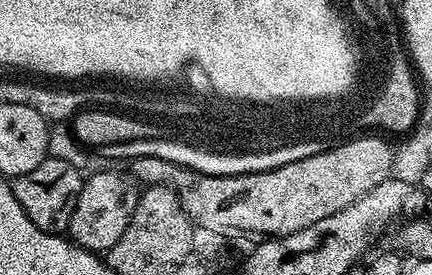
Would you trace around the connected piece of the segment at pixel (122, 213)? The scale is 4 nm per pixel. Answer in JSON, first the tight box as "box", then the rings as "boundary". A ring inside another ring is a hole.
{"box":[67,169,141,254],"boundary":[[[103,169],[92,177],[88,176],[77,195],[67,233],[70,240],[91,253],[106,254],[113,243],[121,239],[125,227],[129,227],[129,219],[137,207],[141,189],[126,172],[123,173],[118,173],[115,169]]]}

